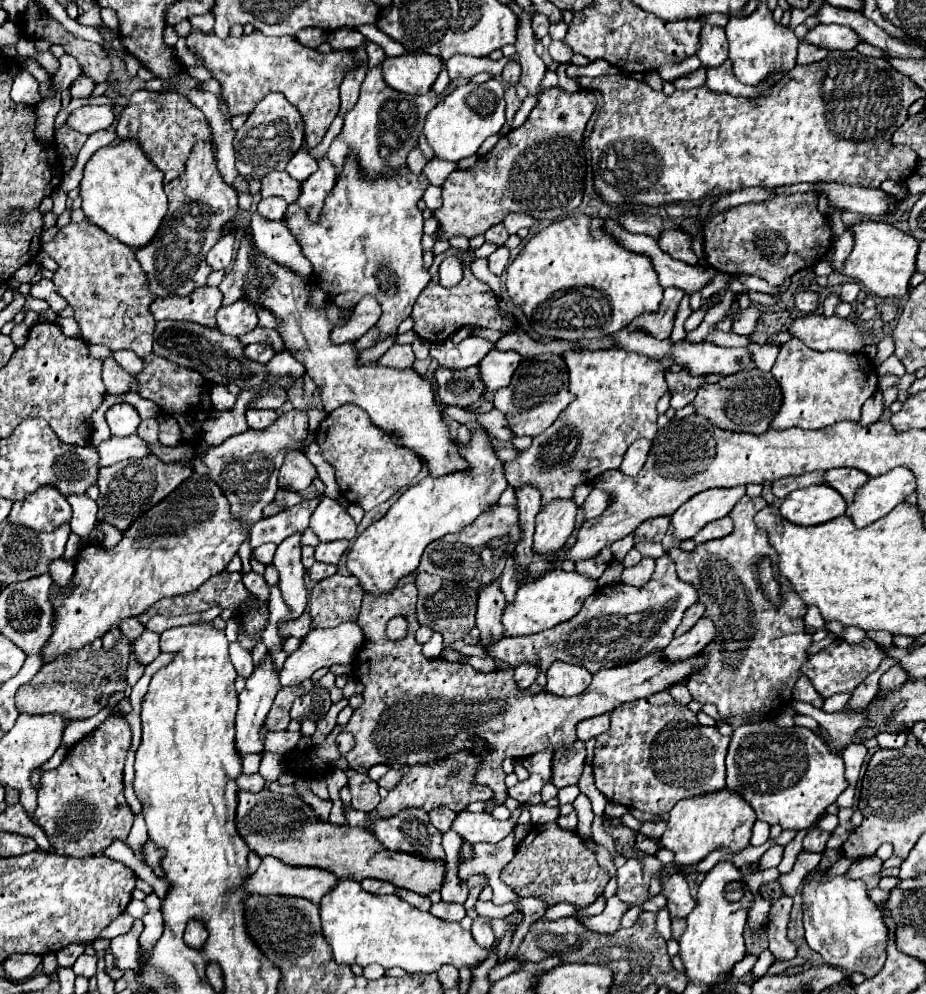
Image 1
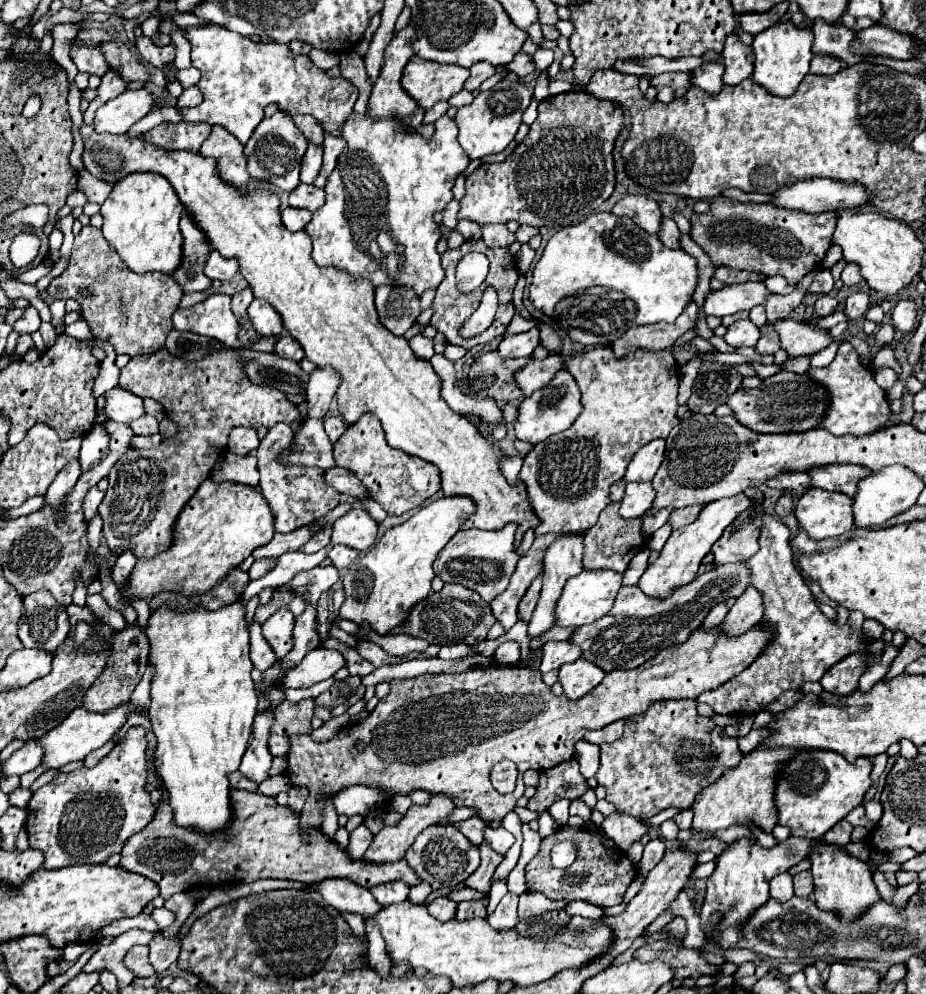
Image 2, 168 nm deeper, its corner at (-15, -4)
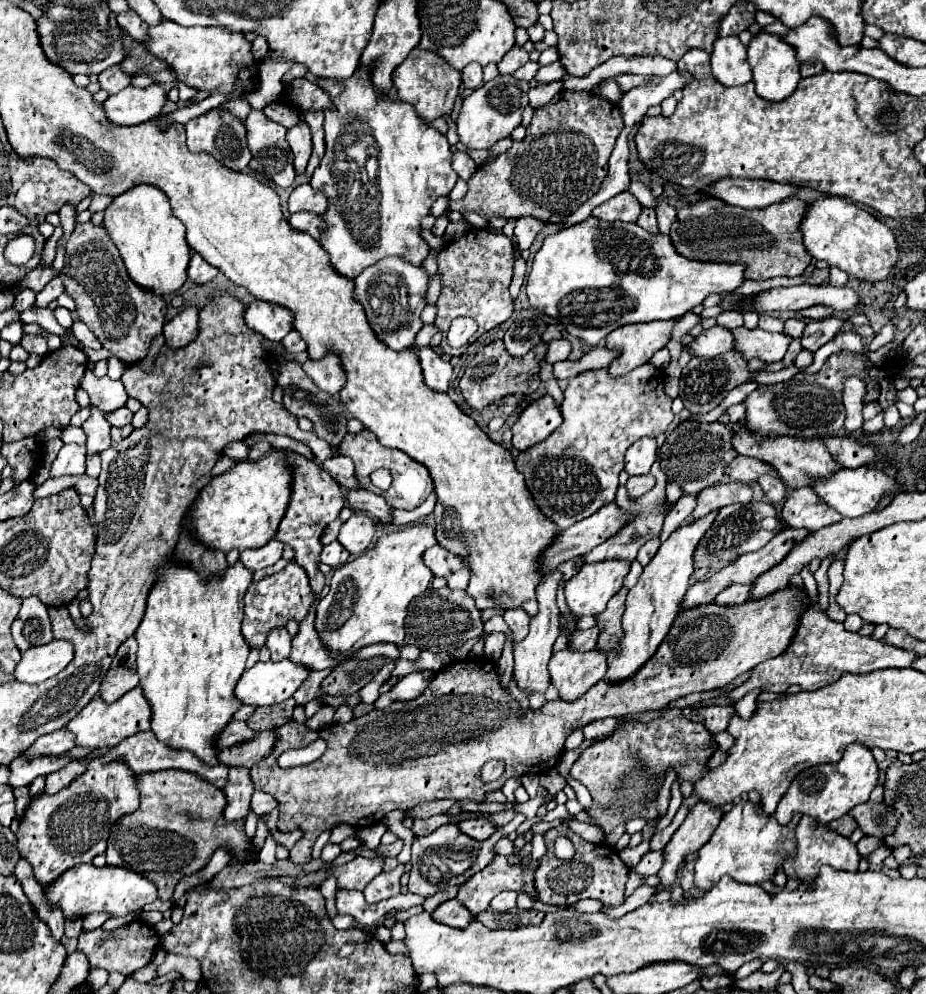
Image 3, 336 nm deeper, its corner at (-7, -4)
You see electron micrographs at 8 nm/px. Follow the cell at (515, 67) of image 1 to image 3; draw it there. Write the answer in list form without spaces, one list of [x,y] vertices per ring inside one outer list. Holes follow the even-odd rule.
[[[513,46],[505,56],[503,60],[497,64],[499,68],[499,74],[513,74],[517,68],[521,68],[525,62],[529,60],[529,54],[521,48],[521,46]]]

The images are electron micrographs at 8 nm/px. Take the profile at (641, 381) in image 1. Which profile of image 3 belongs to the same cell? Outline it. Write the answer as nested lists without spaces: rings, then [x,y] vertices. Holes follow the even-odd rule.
[[[643,364],[615,380],[607,376],[607,368],[571,378],[561,416],[563,424],[543,444],[519,454],[517,470],[525,476],[541,512],[565,530],[615,498],[627,448],[643,436],[657,438],[667,432],[675,416],[663,392],[661,372],[653,364]]]

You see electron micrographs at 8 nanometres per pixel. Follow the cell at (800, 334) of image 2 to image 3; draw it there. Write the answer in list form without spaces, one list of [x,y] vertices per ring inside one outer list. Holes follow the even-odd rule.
[[[745,326],[733,330],[733,340],[735,340],[733,350],[739,352],[745,358],[745,362],[757,358],[767,364],[783,360],[785,352],[791,344],[791,336],[787,336],[787,334],[765,332],[761,328],[747,330]]]

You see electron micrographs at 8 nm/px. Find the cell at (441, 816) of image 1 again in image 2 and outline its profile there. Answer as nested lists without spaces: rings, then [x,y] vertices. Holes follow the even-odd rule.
[[[479,816],[475,818],[469,818],[469,820],[463,820],[463,822],[455,822],[453,826],[475,846],[479,846],[483,842],[483,820]]]

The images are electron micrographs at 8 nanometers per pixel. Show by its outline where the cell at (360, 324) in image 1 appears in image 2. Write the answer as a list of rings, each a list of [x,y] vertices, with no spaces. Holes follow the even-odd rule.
[[[379,286],[375,290],[375,306],[383,326],[397,336],[403,336],[421,314],[419,298],[411,288],[403,286]]]

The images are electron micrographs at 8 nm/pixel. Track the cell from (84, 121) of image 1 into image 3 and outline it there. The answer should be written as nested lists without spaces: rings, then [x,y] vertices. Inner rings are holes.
[[[151,84],[147,88],[129,86],[119,94],[109,96],[103,104],[107,118],[119,126],[133,126],[147,120],[153,120],[161,114],[167,102],[167,94],[159,84]]]

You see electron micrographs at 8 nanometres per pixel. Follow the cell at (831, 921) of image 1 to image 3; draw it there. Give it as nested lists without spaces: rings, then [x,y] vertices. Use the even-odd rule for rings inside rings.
[[[803,816],[795,828],[795,838],[797,838],[797,854],[793,858],[787,858],[783,862],[783,870],[787,876],[797,876],[803,884],[813,882],[821,866],[831,866],[831,868],[843,868],[843,870],[857,870],[859,868],[859,854],[855,844],[841,836],[839,832],[831,830],[825,824],[819,824],[815,818]]]

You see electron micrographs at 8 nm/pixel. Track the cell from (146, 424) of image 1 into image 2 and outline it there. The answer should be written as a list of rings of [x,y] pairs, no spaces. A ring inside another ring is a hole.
[[[143,416],[135,420],[135,424],[131,424],[131,430],[139,436],[153,436],[159,434],[159,422],[153,416]]]

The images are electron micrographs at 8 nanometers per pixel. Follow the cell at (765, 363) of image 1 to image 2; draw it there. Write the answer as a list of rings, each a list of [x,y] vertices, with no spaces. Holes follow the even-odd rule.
[[[832,342],[825,350],[812,355],[810,358],[811,367],[812,368],[827,367],[835,358],[838,347],[839,347],[838,342]]]

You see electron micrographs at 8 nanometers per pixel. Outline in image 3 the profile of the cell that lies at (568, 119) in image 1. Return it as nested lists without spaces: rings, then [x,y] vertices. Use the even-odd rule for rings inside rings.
[[[561,90],[547,106],[535,110],[525,140],[513,142],[505,154],[479,168],[467,182],[467,196],[451,202],[449,208],[461,214],[473,210],[487,218],[535,216],[543,222],[557,224],[599,190],[621,130],[623,118],[619,116],[617,104],[593,92]]]

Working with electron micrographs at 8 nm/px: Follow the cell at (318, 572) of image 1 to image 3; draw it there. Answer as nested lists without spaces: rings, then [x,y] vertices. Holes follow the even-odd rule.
[[[289,562],[281,572],[265,576],[261,580],[253,580],[249,590],[245,592],[245,616],[241,622],[241,632],[245,642],[251,648],[263,648],[267,634],[275,628],[285,628],[289,620],[301,622],[307,614],[315,596],[311,592],[307,572],[295,562]]]

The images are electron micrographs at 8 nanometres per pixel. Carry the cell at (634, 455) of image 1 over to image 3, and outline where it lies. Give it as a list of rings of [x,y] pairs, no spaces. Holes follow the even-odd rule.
[[[639,438],[625,454],[625,472],[629,476],[649,474],[651,464],[655,462],[657,442],[653,438]]]

